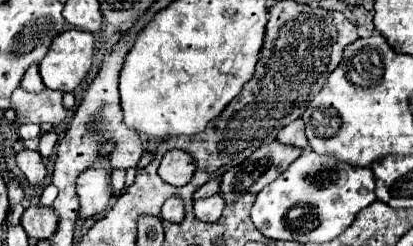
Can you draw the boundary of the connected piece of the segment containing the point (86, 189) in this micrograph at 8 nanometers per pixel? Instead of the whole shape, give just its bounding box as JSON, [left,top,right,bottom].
[77,159,113,219]

